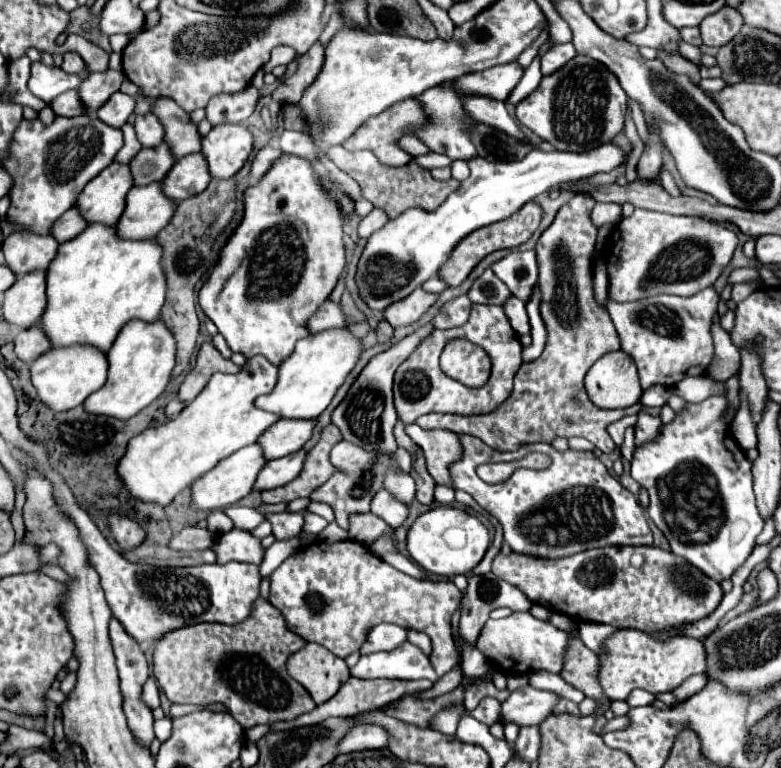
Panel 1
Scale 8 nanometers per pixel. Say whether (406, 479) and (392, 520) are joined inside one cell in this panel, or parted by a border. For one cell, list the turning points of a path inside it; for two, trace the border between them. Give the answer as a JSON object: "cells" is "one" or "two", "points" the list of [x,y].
{"cells":"two","points":[[385,489],[389,490],[390,494],[394,495],[394,498],[397,498],[399,501],[408,503],[410,505]]}

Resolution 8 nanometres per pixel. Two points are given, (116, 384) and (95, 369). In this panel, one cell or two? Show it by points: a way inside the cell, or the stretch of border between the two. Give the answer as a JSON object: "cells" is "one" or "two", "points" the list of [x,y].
{"cells":"two","points":[[83,405],[90,394],[99,390],[106,383],[108,369],[106,353]]}

